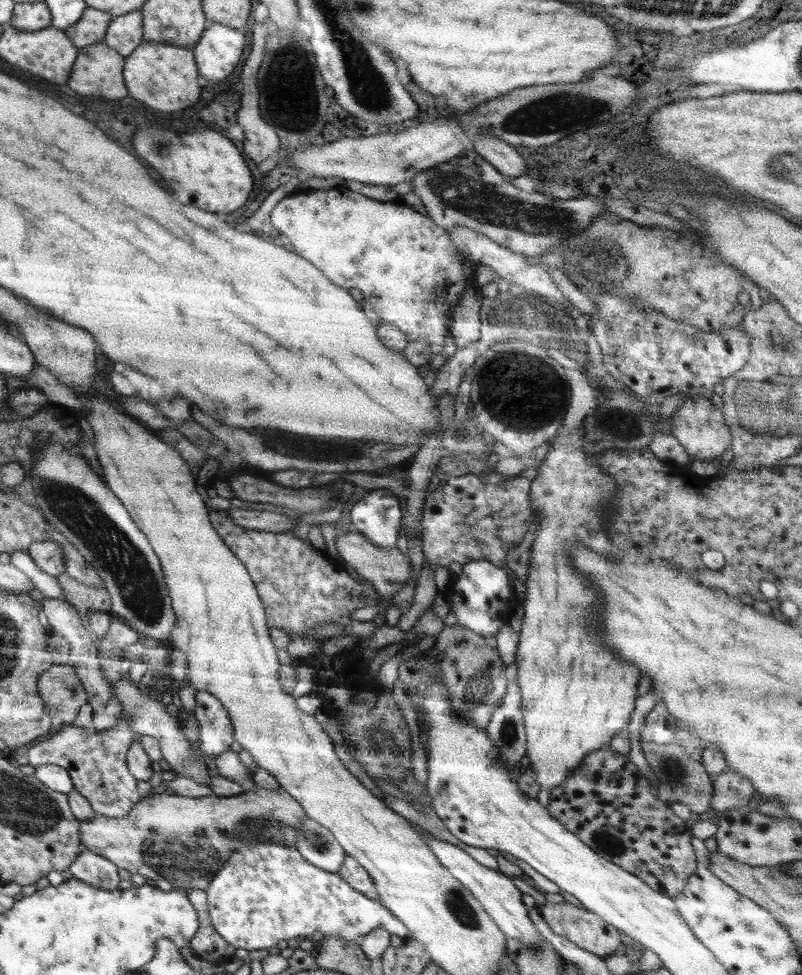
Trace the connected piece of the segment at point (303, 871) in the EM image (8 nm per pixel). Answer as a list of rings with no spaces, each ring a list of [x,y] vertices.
[[[258,844],[258,846],[250,846],[250,848],[244,848],[240,852],[236,852],[236,856],[232,856],[232,864],[228,864],[228,867],[223,867],[214,879],[211,880],[206,890],[204,891],[208,896],[208,904],[210,905],[210,915],[212,926],[215,931],[220,934],[229,944],[235,946],[235,948],[250,950],[270,949],[276,947],[280,940],[288,941],[289,939],[299,938],[304,939],[308,936],[314,935],[314,932],[321,932],[323,936],[336,936],[336,938],[342,938],[342,940],[348,940],[348,942],[354,942],[360,944],[364,937],[374,932],[376,928],[382,928],[390,934],[394,940],[413,940],[410,937],[410,932],[405,928],[404,924],[400,920],[396,919],[396,916],[392,915],[392,912],[388,911],[384,905],[377,902],[377,900],[371,900],[357,892],[352,888],[345,880],[340,878],[340,875],[336,872],[328,872],[322,870],[313,864],[310,864],[299,852],[296,846],[288,846],[287,844]]]

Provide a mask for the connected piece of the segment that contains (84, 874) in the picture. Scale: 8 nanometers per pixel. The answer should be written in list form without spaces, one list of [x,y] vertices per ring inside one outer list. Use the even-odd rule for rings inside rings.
[[[87,850],[82,852],[78,860],[70,866],[70,872],[78,880],[91,884],[96,888],[114,891],[120,878],[118,878],[119,865],[114,864],[105,856]]]

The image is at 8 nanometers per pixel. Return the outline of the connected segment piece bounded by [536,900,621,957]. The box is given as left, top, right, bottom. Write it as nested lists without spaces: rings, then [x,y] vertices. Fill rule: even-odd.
[[[546,900],[544,907],[536,906],[540,911],[540,915],[548,928],[558,934],[558,936],[564,936],[566,940],[574,942],[574,944],[584,948],[584,950],[589,950],[592,954],[596,954],[601,957],[612,956],[621,944],[620,934],[618,930],[612,927],[608,922],[600,919],[600,916],[589,912],[587,909],[578,908],[578,906],[573,906],[568,904],[566,901],[562,904],[553,904]]]

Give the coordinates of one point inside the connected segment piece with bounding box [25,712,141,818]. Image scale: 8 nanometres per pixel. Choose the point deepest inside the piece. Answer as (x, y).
(99, 773)

